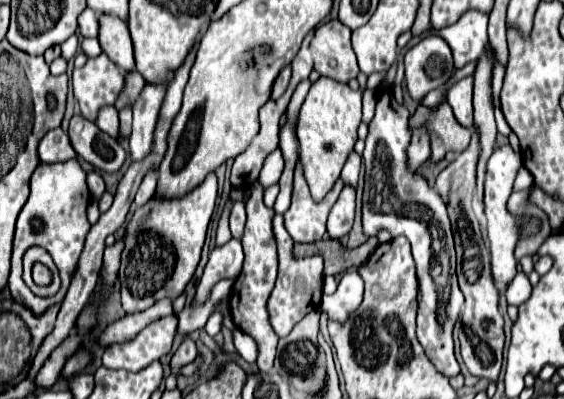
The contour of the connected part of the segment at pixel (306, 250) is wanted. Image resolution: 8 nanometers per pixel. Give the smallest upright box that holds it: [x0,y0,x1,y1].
[295,239,345,275]

